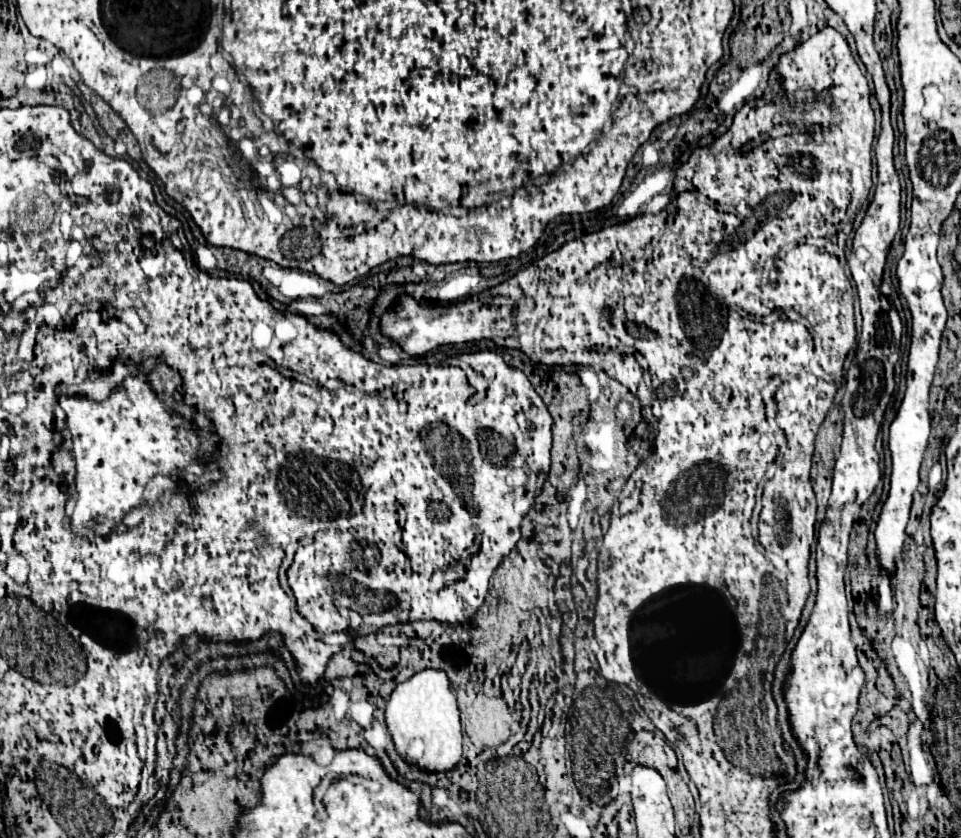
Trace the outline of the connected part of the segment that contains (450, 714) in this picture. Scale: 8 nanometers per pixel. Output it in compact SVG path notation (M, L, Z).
M422 670L398 684L386 704L386 726L398 756L424 772L450 772L462 756L462 730L456 696L442 670Z

